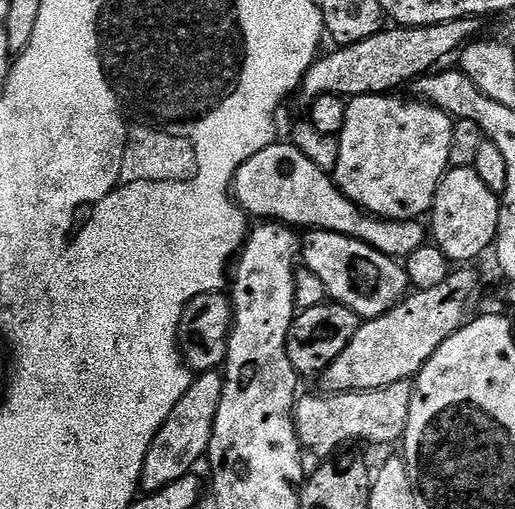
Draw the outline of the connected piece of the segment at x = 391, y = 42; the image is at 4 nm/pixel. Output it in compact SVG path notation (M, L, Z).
M467 16L461 20L455 20L454 22L442 22L441 24L435 24L434 26L418 26L417 28L406 28L403 26L388 26L381 30L378 34L374 34L370 38L366 38L362 42L354 42L353 44L346 44L340 47L337 47L336 52L332 52L329 56L321 55L312 65L309 66L308 72L304 76L304 80L300 83L298 89L298 96L301 96L305 102L311 102L319 98L320 96L339 96L341 98L351 98L353 96L378 96L381 94L392 94L397 90L400 90L400 87L403 84L411 85L413 82L420 79L421 76L427 76L437 67L436 64L439 60L444 60L448 55L459 53L460 49L464 47L465 44L469 43L473 38L479 37L481 21L475 16Z

